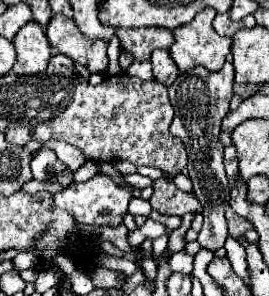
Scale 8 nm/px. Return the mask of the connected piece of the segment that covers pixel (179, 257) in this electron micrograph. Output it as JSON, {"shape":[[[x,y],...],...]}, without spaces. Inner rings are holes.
{"shape":[[[184,251],[174,253],[169,259],[172,272],[190,274],[193,269],[194,257]]]}

